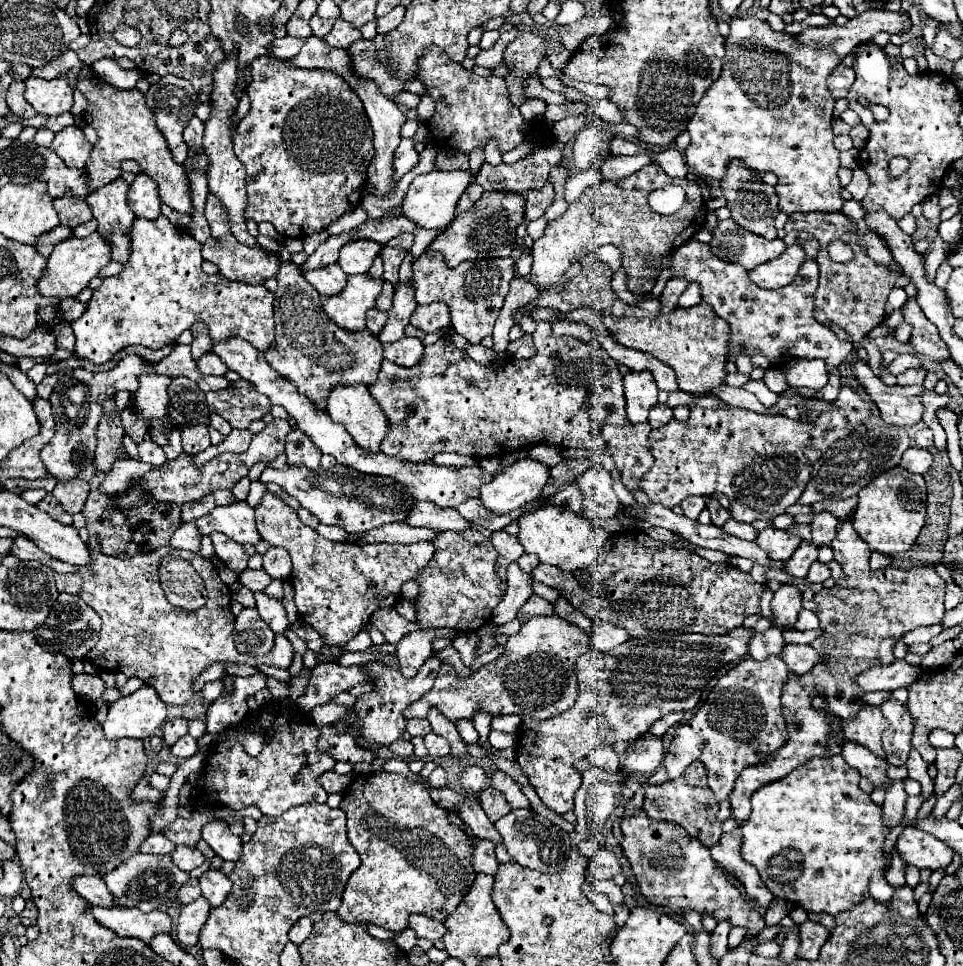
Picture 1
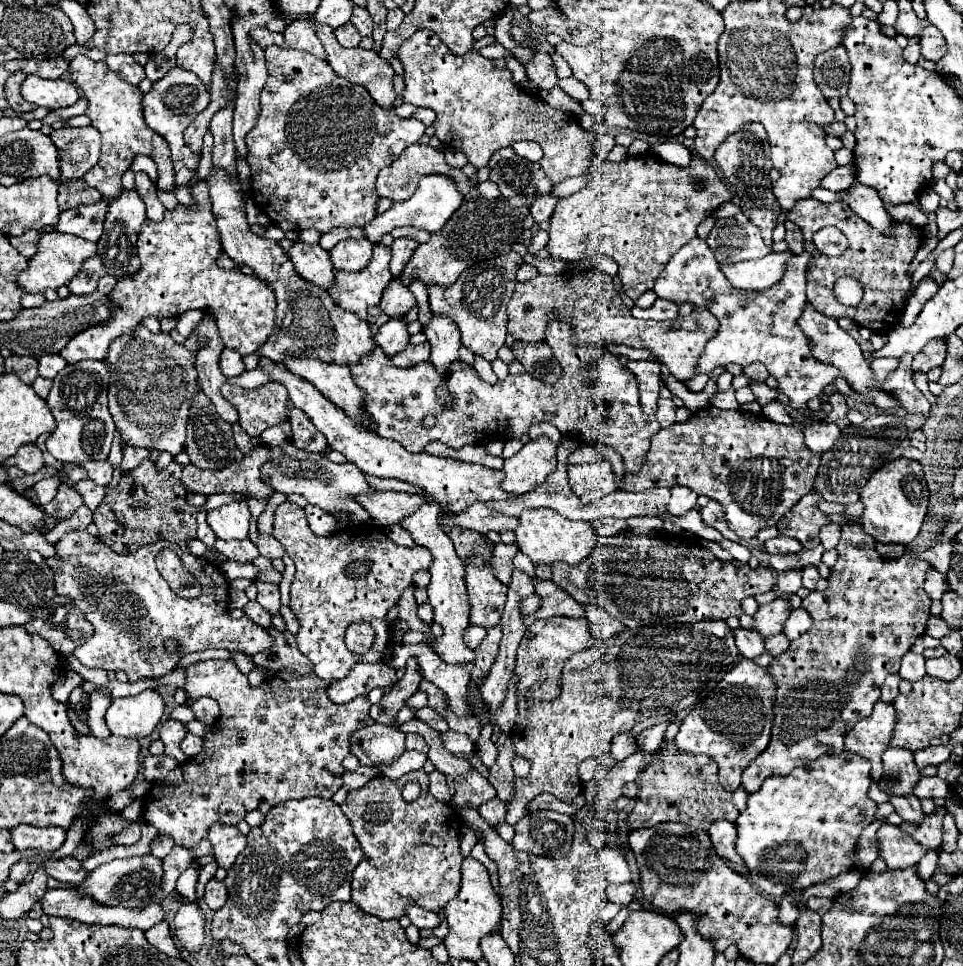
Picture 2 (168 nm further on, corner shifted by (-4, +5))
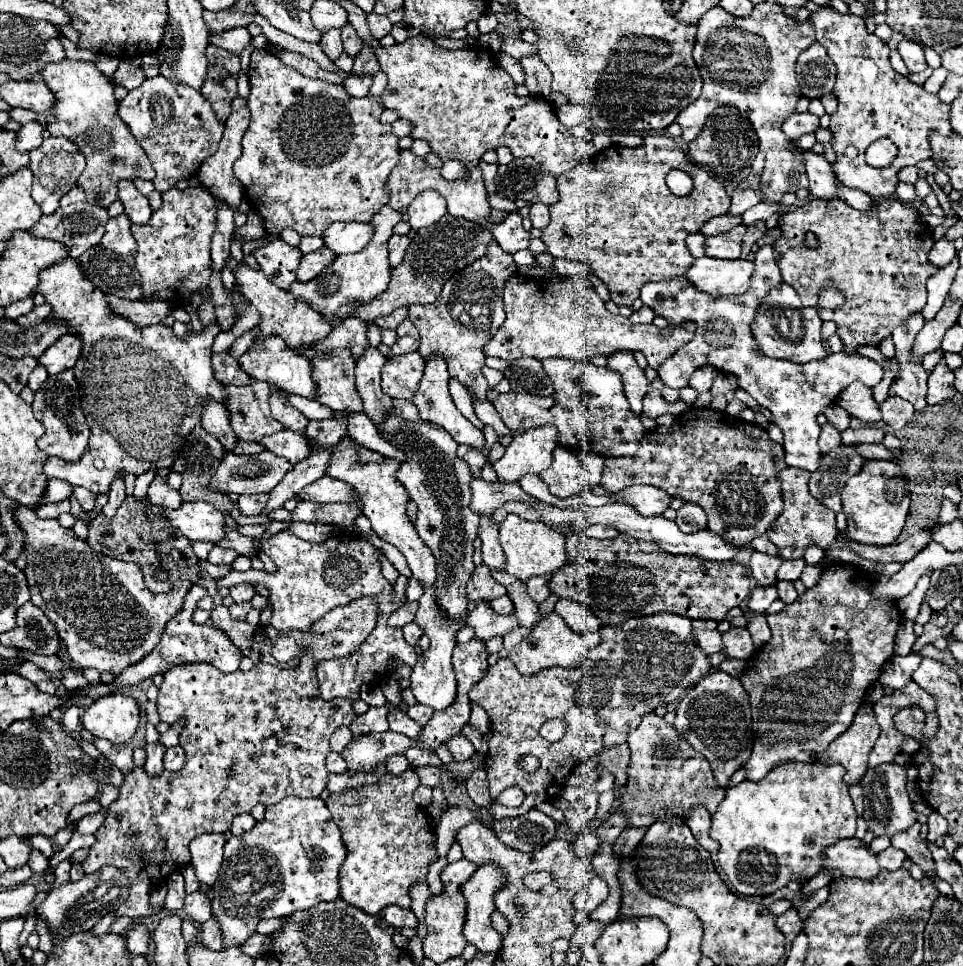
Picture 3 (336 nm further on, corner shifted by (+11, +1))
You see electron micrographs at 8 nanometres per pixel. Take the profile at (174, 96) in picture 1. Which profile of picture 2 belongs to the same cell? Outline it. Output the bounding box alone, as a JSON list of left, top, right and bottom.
[143,67,209,185]

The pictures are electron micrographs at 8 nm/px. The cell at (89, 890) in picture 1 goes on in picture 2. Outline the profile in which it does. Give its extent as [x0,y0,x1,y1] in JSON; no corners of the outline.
[43,857,87,885]

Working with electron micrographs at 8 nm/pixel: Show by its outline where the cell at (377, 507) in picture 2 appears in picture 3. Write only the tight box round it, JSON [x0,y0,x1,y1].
[298,475,360,507]

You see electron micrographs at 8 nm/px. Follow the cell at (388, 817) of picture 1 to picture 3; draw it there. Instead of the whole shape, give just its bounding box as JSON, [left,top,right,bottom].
[326,769,438,915]

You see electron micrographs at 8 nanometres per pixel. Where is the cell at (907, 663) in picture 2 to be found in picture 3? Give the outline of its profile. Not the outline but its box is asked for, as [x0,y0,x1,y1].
[878,653,922,689]

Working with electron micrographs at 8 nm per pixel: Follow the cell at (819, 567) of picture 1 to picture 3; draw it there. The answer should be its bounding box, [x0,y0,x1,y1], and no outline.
[778,581,798,603]

